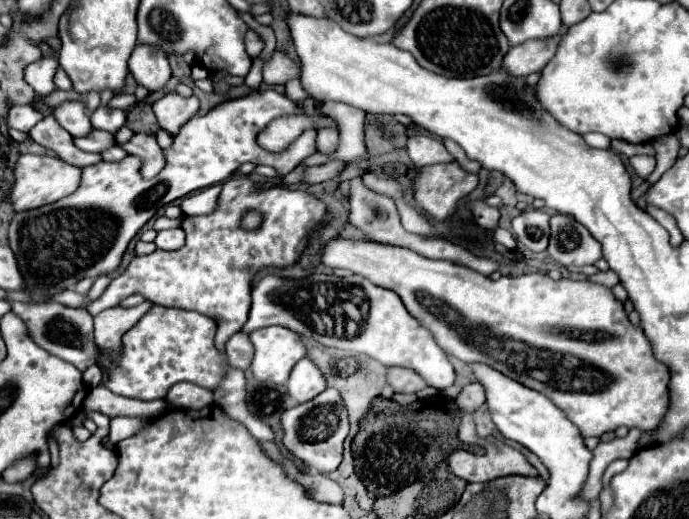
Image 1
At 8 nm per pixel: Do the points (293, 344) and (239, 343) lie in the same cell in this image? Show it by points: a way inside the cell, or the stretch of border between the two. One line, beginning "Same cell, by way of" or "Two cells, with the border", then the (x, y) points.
Two cells, with the border (250, 334), (250, 340), (253, 342), (254, 345), (254, 357), (250, 366), (250, 370)

